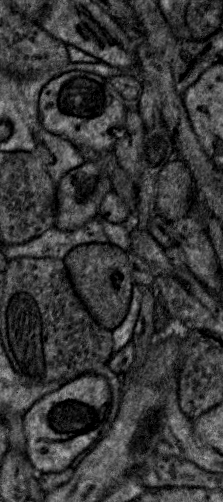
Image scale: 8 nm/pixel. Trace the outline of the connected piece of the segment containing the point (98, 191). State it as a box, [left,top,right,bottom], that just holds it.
[54,161,112,231]

